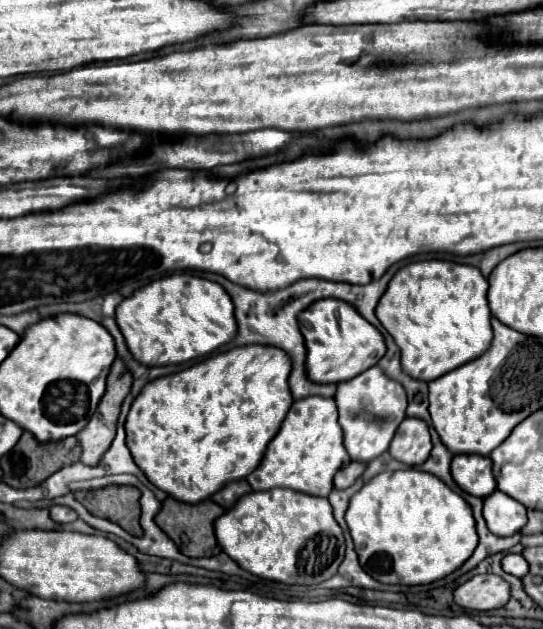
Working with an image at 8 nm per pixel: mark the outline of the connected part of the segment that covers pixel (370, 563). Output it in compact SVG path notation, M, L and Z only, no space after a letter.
M417 469L385 471L373 477L353 495L345 521L361 567L373 579L391 585L439 581L459 569L479 543L469 505L441 479Z

